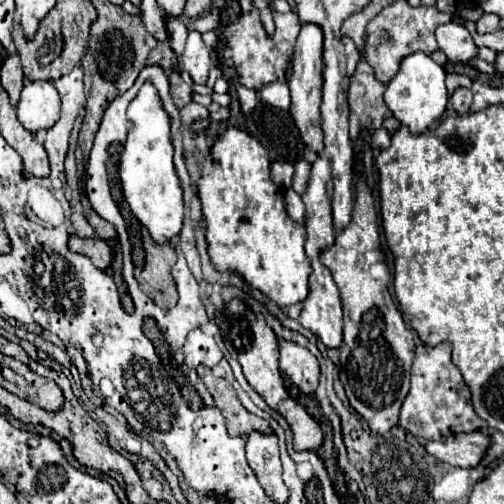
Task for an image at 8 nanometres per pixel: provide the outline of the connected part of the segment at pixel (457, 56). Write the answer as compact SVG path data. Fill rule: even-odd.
M442 24L436 28L436 40L440 50L448 56L450 62L468 62L476 56L476 44L470 32L462 24Z

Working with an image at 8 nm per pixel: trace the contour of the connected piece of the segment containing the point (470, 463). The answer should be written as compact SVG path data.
M470 432L470 434L448 434L444 440L430 440L424 444L424 448L440 462L460 468L474 468L480 462L488 444L490 440L486 434Z

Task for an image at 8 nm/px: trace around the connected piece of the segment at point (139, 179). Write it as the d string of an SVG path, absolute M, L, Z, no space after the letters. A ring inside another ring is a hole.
M144 84L128 106L128 140L120 158L120 182L132 214L144 228L148 228L156 244L170 242L182 230L184 202L180 182L174 172L172 154L170 118L162 110L152 84Z

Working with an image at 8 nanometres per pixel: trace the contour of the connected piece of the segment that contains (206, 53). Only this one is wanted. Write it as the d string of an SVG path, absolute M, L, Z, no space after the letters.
M188 32L182 60L184 60L184 68L192 76L194 84L206 84L208 70L210 70L210 50L204 46L198 32Z

